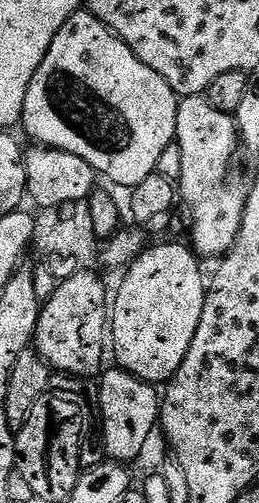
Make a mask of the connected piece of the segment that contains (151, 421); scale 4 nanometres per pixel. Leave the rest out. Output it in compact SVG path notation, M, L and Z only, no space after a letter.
M120 366L102 371L99 376L101 389L97 400L101 403L101 436L105 439L103 449L106 457L113 462L130 462L141 456L141 451L149 444L153 428L158 427L161 414L161 400L154 385L133 376Z

